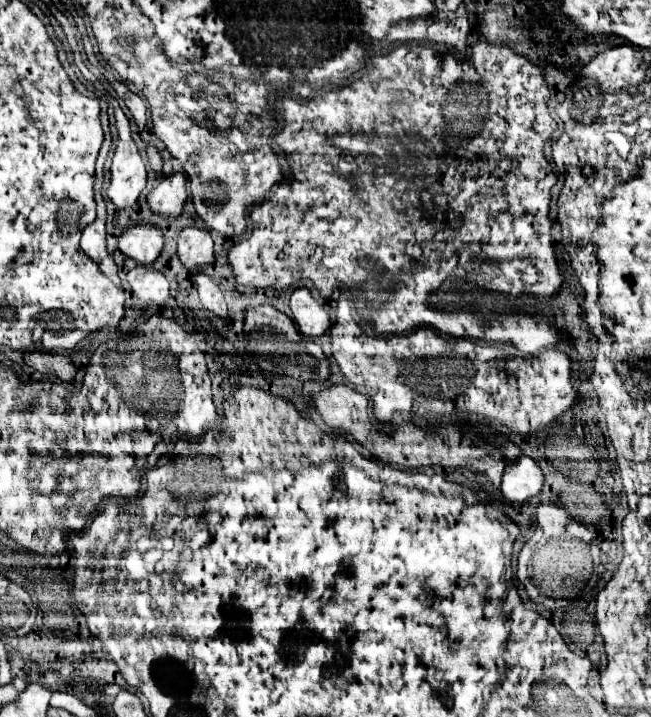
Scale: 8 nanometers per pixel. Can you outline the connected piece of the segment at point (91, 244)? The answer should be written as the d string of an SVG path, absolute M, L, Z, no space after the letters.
M99 204L97 208L97 218L95 222L89 224L83 230L81 236L81 250L99 264L99 268L105 274L117 274L117 266L113 256L107 252L107 244L105 244L105 206Z

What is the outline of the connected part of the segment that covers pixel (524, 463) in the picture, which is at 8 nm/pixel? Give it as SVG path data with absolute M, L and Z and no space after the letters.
M521 456L505 462L501 480L501 494L509 502L525 502L543 488L543 474L533 458Z

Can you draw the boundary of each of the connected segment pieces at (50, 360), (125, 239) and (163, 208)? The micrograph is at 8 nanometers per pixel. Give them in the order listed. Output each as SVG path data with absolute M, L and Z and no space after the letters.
M31 352L25 356L25 364L35 368L41 374L57 376L59 380L73 380L75 378L75 366L69 356L61 354L43 354L43 352Z
M131 220L129 226L123 230L123 234L119 236L119 250L141 264L143 262L149 264L161 254L163 242L165 238L161 228L143 220L139 222Z
M175 172L173 178L165 176L147 194L147 204L151 212L163 216L179 216L183 212L185 200L187 200L187 186L185 186L185 176L181 172Z

